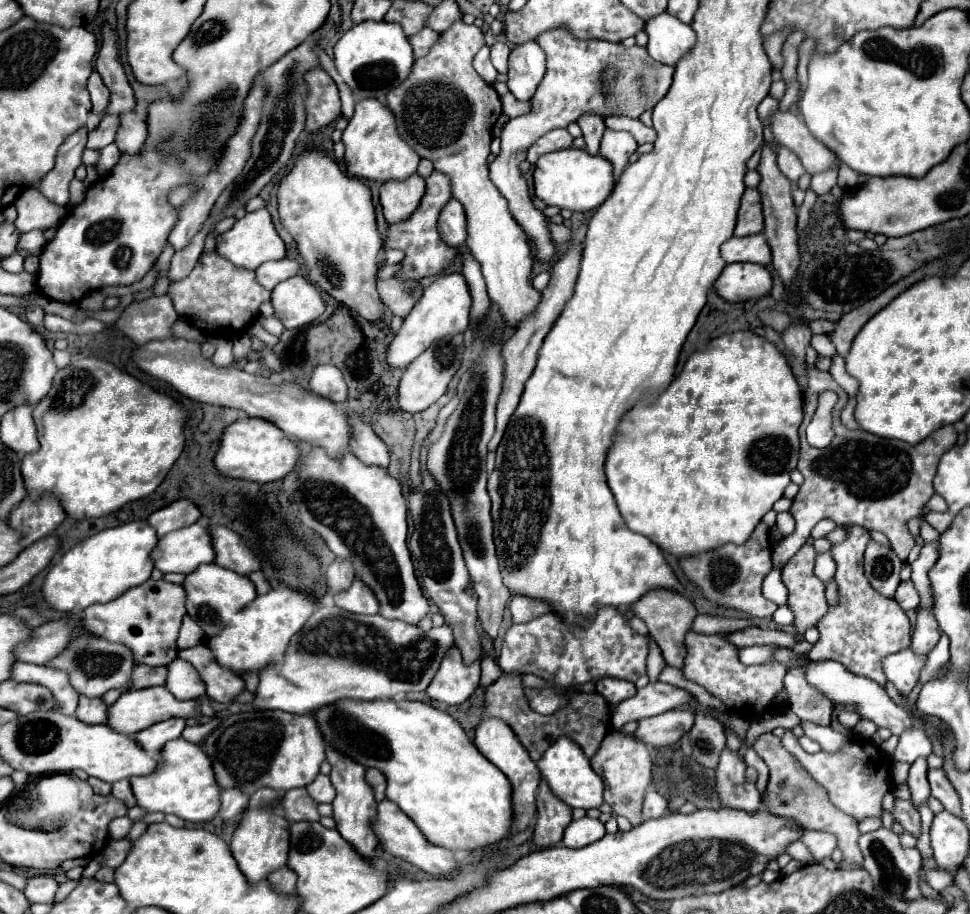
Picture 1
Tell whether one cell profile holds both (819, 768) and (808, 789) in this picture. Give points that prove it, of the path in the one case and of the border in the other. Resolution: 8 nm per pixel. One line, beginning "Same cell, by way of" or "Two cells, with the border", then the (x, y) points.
Two cells, with the border (781, 738), (784, 748), (791, 752), (812, 775), (812, 778), (827, 790), (832, 804), (859, 821)

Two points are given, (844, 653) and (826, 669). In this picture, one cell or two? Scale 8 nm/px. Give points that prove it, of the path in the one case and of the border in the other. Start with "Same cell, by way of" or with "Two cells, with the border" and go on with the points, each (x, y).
Two cells, with the border (808, 658), (814, 662), (820, 660), (840, 662), (840, 664), (844, 665), (844, 668), (848, 669), (848, 672), (858, 676), (865, 676), (884, 687)

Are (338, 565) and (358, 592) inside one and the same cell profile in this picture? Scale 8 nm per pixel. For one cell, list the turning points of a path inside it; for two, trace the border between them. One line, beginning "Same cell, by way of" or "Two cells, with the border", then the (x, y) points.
Two cells, with the border (331, 597), (333, 595), (336, 595), (338, 592), (343, 592), (344, 590), (350, 588), (355, 577)

